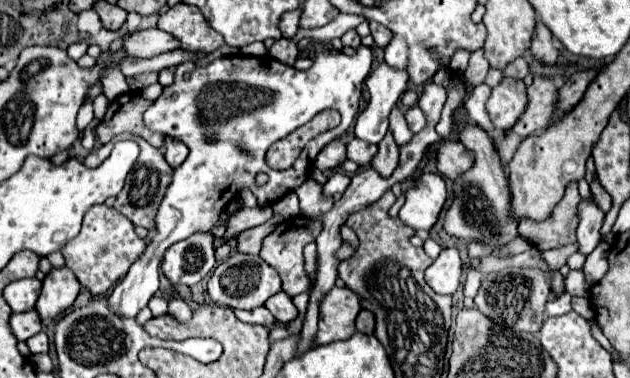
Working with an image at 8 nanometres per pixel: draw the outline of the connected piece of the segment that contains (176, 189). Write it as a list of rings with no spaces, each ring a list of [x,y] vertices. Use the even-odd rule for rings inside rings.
[[[315,42],[317,44],[317,60],[311,64],[309,70],[295,70],[293,66],[281,64],[277,60],[273,60],[271,56],[229,56],[229,58],[221,58],[215,60],[213,64],[205,66],[205,68],[197,68],[193,62],[183,62],[179,64],[179,68],[175,70],[175,82],[173,86],[167,86],[163,90],[163,94],[153,102],[153,106],[145,112],[145,124],[153,130],[153,132],[163,132],[165,136],[177,138],[181,140],[187,148],[189,148],[189,160],[185,160],[175,172],[173,178],[167,186],[167,192],[159,204],[157,216],[155,216],[155,234],[153,238],[147,242],[147,250],[135,260],[135,264],[129,268],[127,276],[113,288],[113,292],[109,294],[109,306],[117,316],[127,316],[127,318],[135,318],[139,314],[141,308],[147,306],[147,302],[155,296],[155,292],[159,290],[159,264],[163,260],[165,250],[191,236],[193,232],[209,232],[213,228],[213,224],[219,220],[219,212],[223,212],[223,208],[227,208],[227,202],[231,202],[239,190],[243,186],[249,186],[251,192],[257,196],[259,206],[271,206],[273,202],[281,200],[287,192],[295,190],[299,184],[303,184],[309,176],[309,170],[317,158],[317,154],[321,152],[323,146],[327,146],[331,140],[339,138],[355,120],[355,114],[359,110],[359,98],[361,98],[361,86],[371,70],[371,48],[367,46],[359,46],[355,50],[353,56],[347,56],[343,52],[333,52],[333,46],[327,42]],[[191,72],[191,78],[185,80],[183,74]],[[325,108],[333,108],[339,110],[341,114],[341,124],[333,130],[327,130],[323,134],[319,134],[319,138],[313,138],[309,142],[309,146],[303,148],[301,156],[297,158],[297,162],[289,168],[289,170],[273,170],[267,166],[265,162],[265,152],[269,150],[269,146],[281,138],[285,138],[289,132],[293,132],[295,128],[307,124],[317,112],[325,110]],[[215,134],[219,140],[215,144],[207,144],[205,136]],[[259,172],[265,172],[271,180],[271,186],[257,186],[255,176]]]

